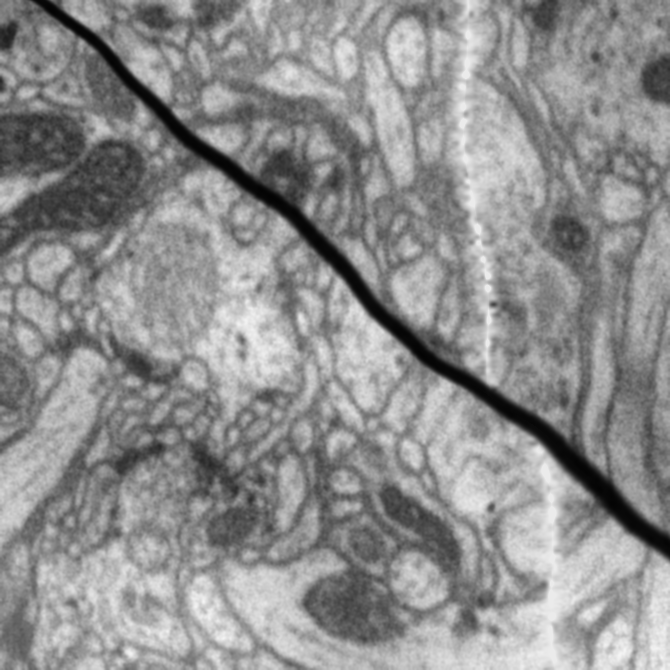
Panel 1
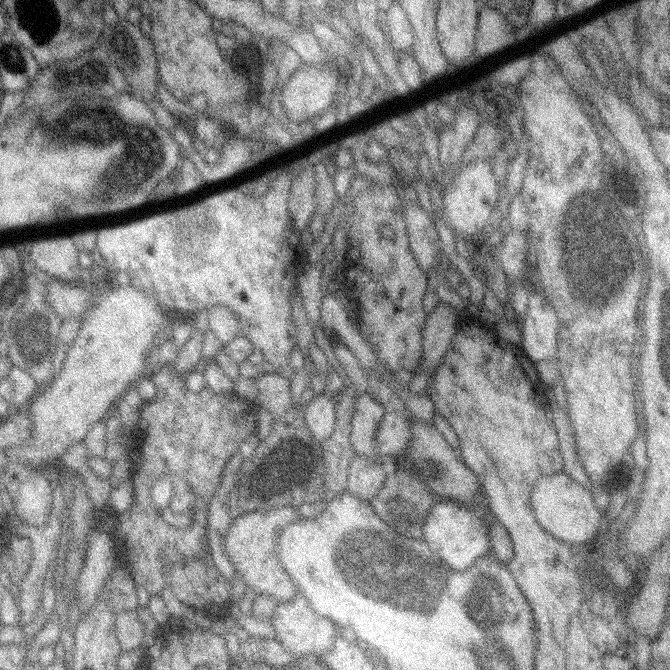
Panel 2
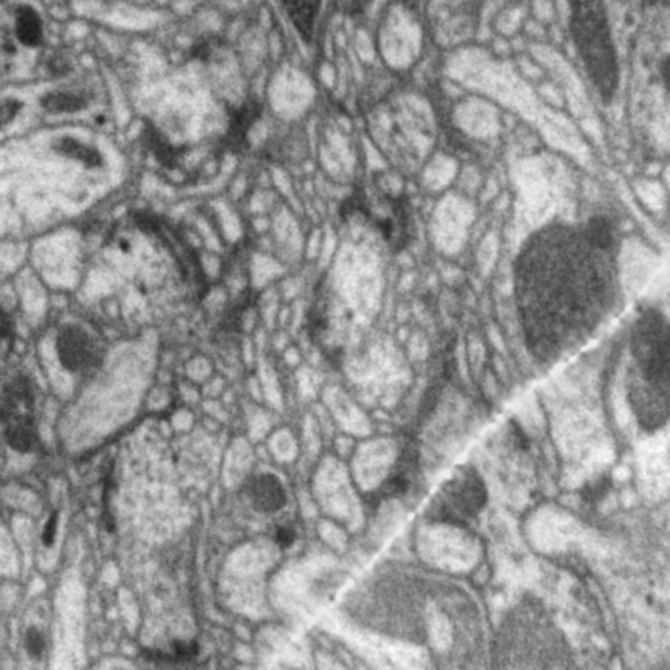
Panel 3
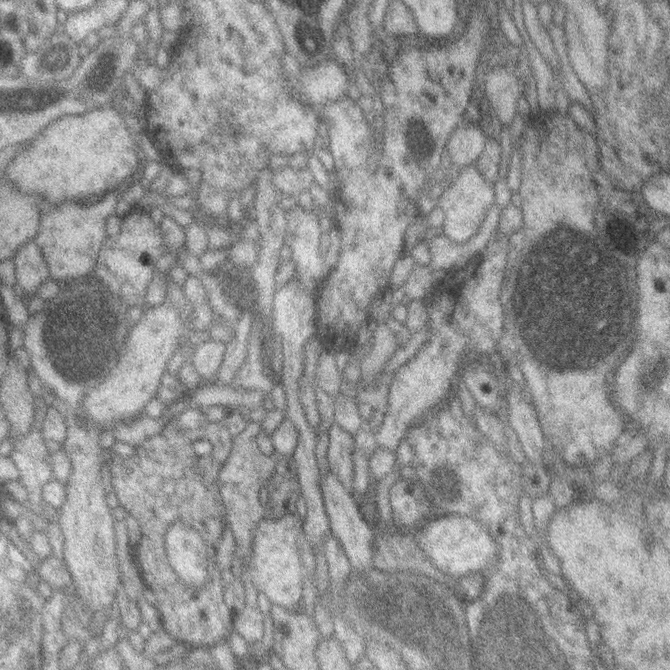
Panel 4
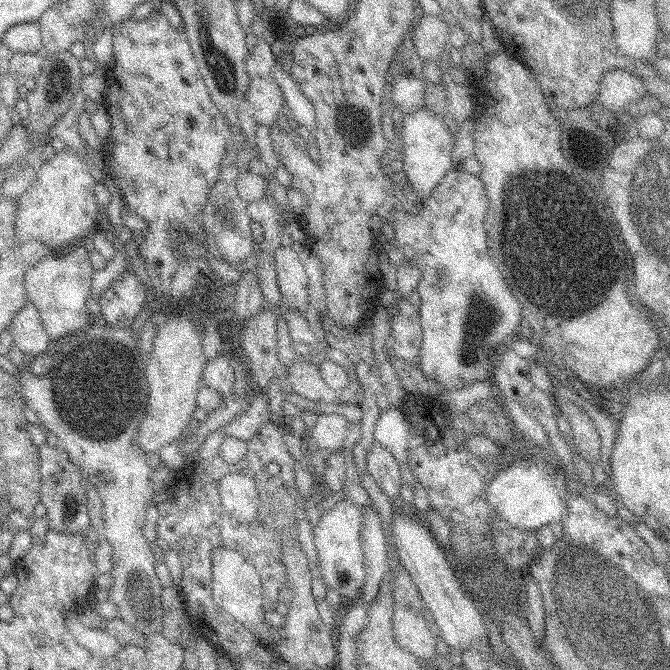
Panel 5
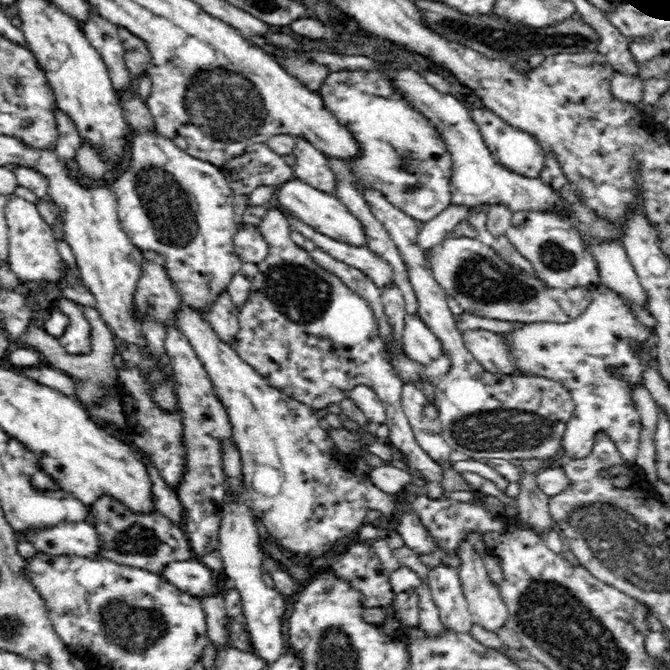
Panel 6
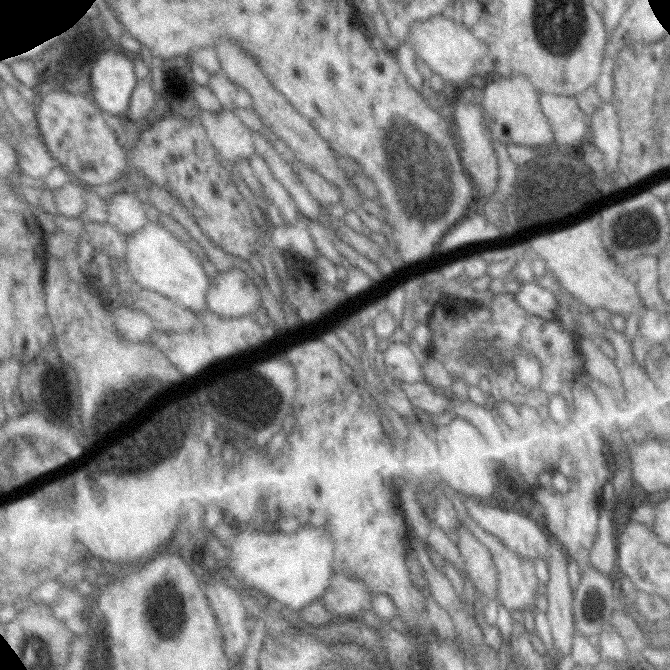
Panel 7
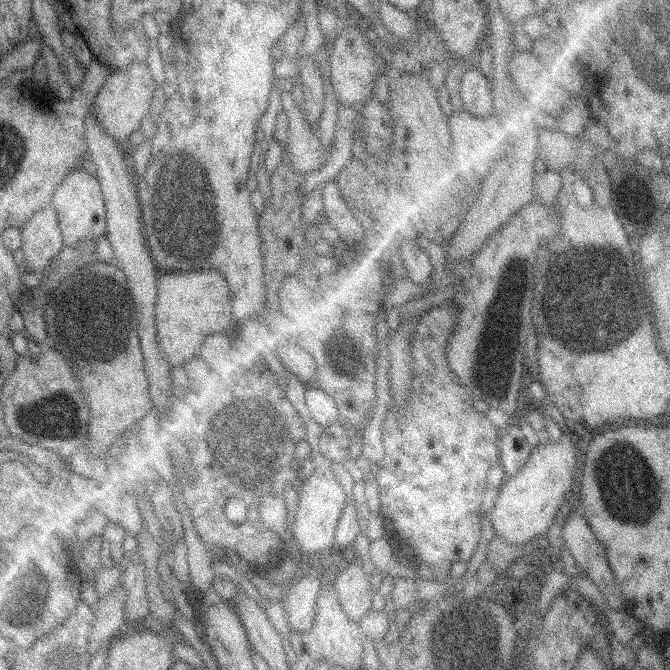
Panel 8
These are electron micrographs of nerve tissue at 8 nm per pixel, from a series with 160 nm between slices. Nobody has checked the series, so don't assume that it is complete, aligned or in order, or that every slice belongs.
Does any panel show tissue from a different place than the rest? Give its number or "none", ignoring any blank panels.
6

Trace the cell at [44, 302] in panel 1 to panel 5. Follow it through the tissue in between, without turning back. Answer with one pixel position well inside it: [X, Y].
[29, 336]

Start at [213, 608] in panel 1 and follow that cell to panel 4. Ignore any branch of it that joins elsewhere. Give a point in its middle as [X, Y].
[274, 568]

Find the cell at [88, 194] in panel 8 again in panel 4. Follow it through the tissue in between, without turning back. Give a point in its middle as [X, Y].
[69, 234]

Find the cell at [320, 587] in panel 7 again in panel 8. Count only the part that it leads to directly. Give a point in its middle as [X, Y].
[525, 504]

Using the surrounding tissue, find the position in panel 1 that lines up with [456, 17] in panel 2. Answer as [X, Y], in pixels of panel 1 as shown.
[410, 36]

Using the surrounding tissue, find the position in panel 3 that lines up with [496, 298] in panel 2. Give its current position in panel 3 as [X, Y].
[467, 339]

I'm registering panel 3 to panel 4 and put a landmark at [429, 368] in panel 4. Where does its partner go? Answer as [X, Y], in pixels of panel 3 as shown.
[438, 377]

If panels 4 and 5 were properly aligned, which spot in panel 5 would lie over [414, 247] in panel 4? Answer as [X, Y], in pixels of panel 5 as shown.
[388, 228]

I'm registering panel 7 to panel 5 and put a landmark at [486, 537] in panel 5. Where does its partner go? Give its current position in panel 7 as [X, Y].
[379, 563]

